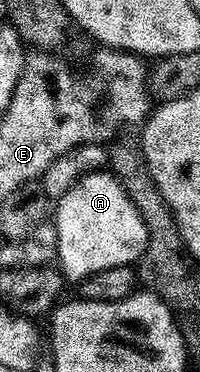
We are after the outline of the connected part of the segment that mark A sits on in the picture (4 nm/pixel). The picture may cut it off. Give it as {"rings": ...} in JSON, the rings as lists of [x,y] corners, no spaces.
{"rings":[[[111,172],[91,173],[90,176],[81,179],[58,202],[54,209],[54,217],[55,213],[54,224],[58,231],[58,268],[63,273],[65,282],[79,283],[114,267],[126,269],[135,266],[143,258],[148,242],[146,223],[142,223],[134,203],[128,198],[128,192]]]}

